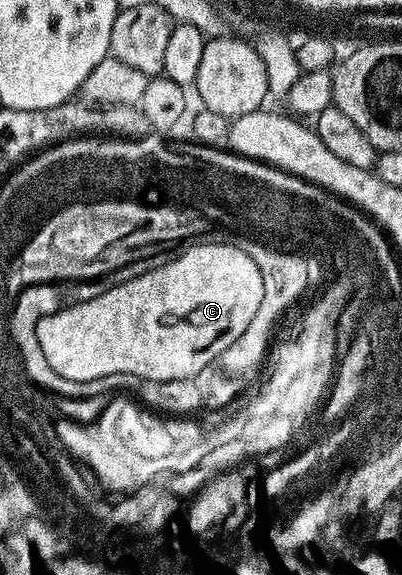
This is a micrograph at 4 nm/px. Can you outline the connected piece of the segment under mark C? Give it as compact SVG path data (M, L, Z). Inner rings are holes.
M237 243L230 244L194 244L191 248L186 248L179 254L175 260L167 259L159 268L152 270L148 274L140 274L140 278L132 278L132 282L124 282L124 286L116 286L112 290L108 290L104 294L100 294L100 298L92 298L88 302L80 302L79 304L68 304L62 306L57 312L48 317L44 317L36 326L36 338L40 342L40 350L44 350L44 358L48 358L48 366L52 366L52 370L56 370L56 374L64 374L64 378L74 378L76 382L84 382L86 379L104 378L108 374L136 374L140 378L148 378L149 380L175 380L176 378L188 378L192 374L196 374L200 370L211 367L221 357L224 350L228 350L228 346L232 346L232 342L236 342L236 338L240 338L240 334L244 334L244 330L248 330L248 322L252 322L252 318L256 318L256 310L260 310L260 302L264 298L264 282L260 278L260 270L256 266L256 262L252 262L252 258L248 258L248 254L244 254L244 250L240 250Z

